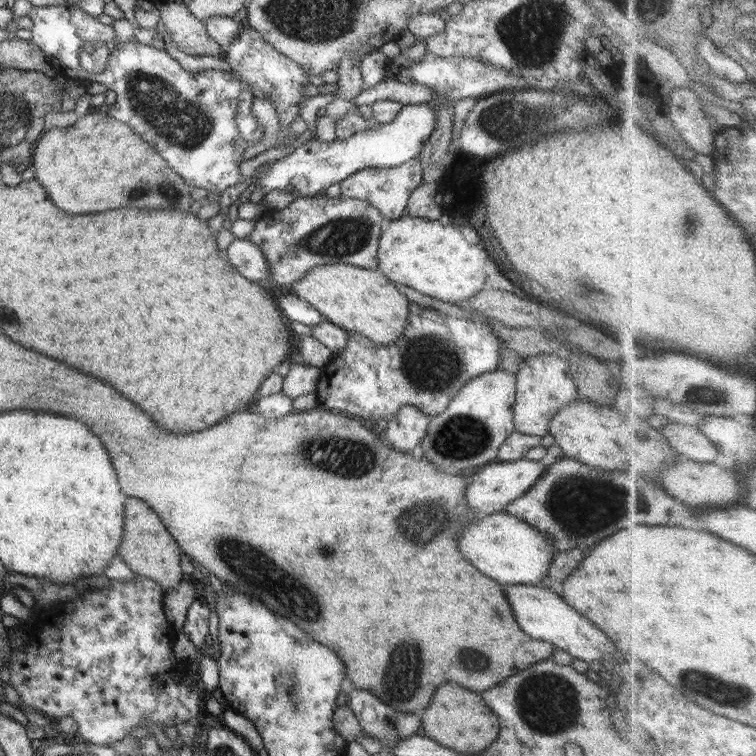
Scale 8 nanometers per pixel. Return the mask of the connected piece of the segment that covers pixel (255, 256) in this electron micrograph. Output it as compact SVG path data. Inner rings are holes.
M234 239L226 250L228 262L238 268L238 274L242 274L248 280L256 280L258 284L269 280L269 268L262 250L248 239Z

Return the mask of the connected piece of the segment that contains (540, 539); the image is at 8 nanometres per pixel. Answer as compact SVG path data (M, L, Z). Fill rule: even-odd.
M504 512L480 514L470 521L460 534L460 552L484 576L504 585L543 586L548 569L556 554L551 540L538 528L526 524L519 517Z

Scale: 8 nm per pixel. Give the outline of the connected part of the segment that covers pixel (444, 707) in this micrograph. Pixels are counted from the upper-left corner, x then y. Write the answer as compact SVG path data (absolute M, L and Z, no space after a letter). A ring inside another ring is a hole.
M442 684L434 692L421 725L426 737L430 736L438 744L460 754L485 752L496 740L500 728L498 717L484 704L484 700L458 684Z

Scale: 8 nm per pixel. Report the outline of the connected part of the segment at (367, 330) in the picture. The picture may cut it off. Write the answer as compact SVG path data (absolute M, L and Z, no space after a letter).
M326 264L309 270L304 278L292 283L294 294L312 305L326 321L343 328L348 333L356 333L372 340L376 344L388 345L402 336L407 327L408 299L400 294L386 276L382 276L379 270L356 268L350 264Z

